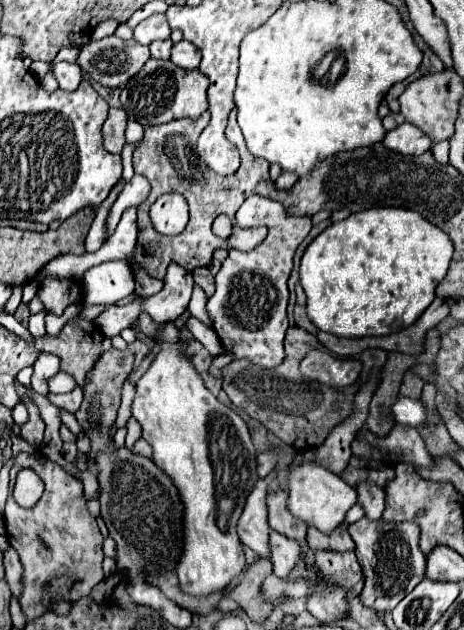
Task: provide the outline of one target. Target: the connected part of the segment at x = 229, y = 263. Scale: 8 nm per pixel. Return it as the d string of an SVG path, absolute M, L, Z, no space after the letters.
M252 195L240 205L240 209L236 211L236 221L238 221L238 225L244 225L244 227L266 225L268 237L252 251L228 249L228 257L222 261L222 269L216 273L216 293L208 299L206 309L208 309L208 315L212 319L212 327L218 333L218 339L220 339L224 351L232 353L234 359L248 359L258 367L274 369L274 367L282 365L282 361L284 361L282 339L288 329L288 317L286 317L288 287L286 287L286 281L292 271L294 251L304 241L304 237L310 233L312 223L308 217L288 215L278 201L272 201L268 197L260 197L260 195Z

